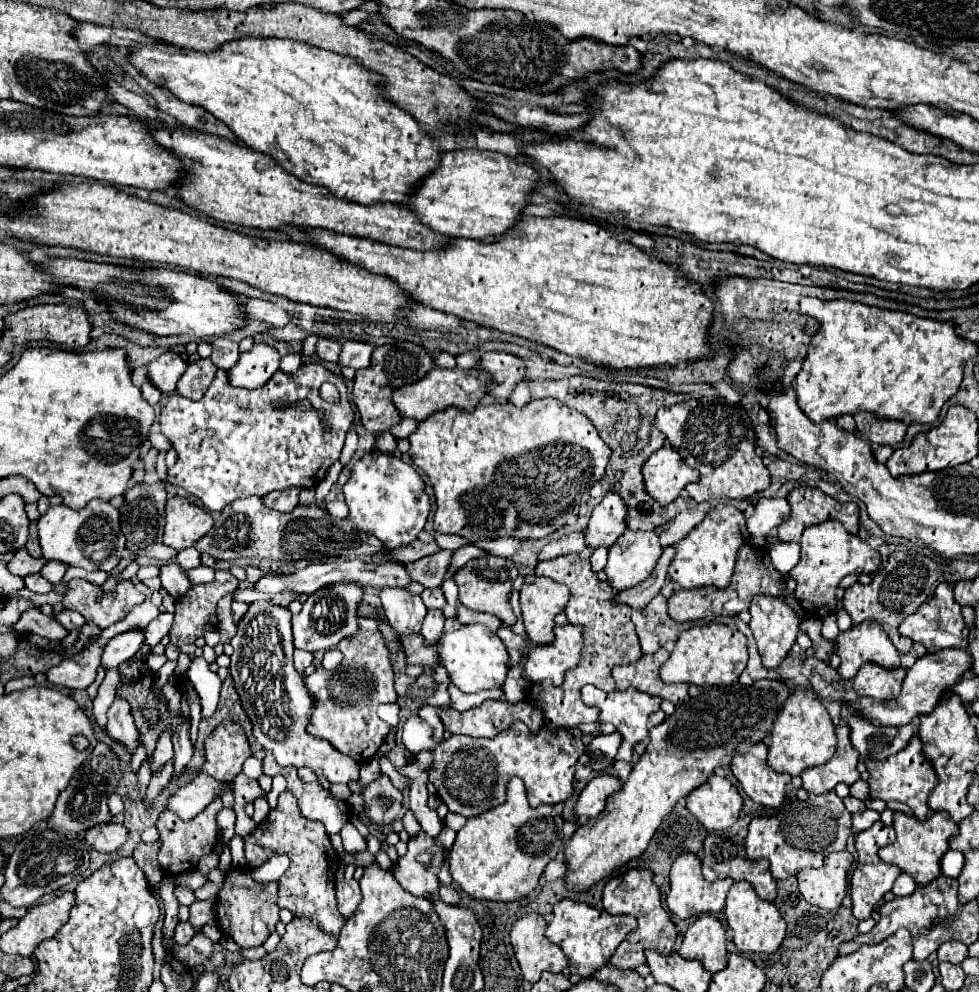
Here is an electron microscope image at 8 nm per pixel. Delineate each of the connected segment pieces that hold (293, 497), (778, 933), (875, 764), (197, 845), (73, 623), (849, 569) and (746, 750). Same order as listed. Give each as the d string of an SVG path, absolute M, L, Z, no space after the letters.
M288 487L288 491L272 491L266 495L266 505L276 509L276 511L282 511L282 513L290 513L296 505L298 505L298 493L300 493L300 487Z
M738 881L730 887L724 911L728 927L734 931L732 941L742 953L774 953L786 937L786 921L780 915L778 907L770 901L762 901L746 881Z
M912 737L910 743L906 745L906 749L902 749L896 755L890 755L884 761L874 761L874 759L866 759L866 767L870 771L870 797L872 799L882 799L882 801L900 801L906 803L914 809L916 819L924 821L930 815L930 807L928 807L928 795L930 791L936 787L938 779L936 779L936 771L930 763L930 759L924 757L922 751L922 741L920 737Z
M216 797L200 815L196 815L190 821L182 821L174 813L160 813L156 827L160 831L160 853L158 853L158 863L166 875L178 875L178 873L188 873L194 871L200 857L206 853L212 853L214 847L218 845L218 827L216 827L216 815L222 809L222 799Z
M64 609L62 613L54 615L54 619L60 621L68 629L68 637L64 639L64 647L72 649L72 645L76 645L76 635L80 633L80 627L86 623L86 619L78 611L70 611L70 609Z
M836 521L818 523L804 529L800 539L800 561L788 573L796 581L796 597L802 609L810 617L828 617L836 611L836 587L844 575L860 575L874 573L880 567L880 555L868 543L860 541L858 535L850 535Z
M740 743L736 749L736 759L732 759L732 773L740 781L746 795L760 805L778 809L786 799L786 787L790 783L790 775L776 773L766 757L766 743Z

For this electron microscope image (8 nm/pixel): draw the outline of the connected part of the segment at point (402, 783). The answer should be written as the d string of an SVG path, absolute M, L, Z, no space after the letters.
M382 757L380 759L380 771L384 771L388 777L390 777L390 781L400 789L400 791L404 791L404 789L408 789L408 785L410 785L410 779L408 777L404 777L386 757Z

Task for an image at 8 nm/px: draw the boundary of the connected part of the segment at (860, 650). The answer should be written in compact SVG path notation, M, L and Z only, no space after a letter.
M876 621L854 625L848 631L842 631L836 641L838 657L842 661L838 667L838 675L842 675L844 679L854 679L864 661L872 661L888 669L900 667L898 651Z

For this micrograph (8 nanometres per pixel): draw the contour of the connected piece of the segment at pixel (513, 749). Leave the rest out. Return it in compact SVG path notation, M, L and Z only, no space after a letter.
M516 721L510 729L492 739L452 735L442 741L434 751L434 765L428 777L448 809L466 819L502 805L506 801L508 779L512 777L524 781L532 807L556 805L566 801L574 791L574 765L582 751L582 739L574 737L568 729L552 733L548 727L542 727L538 733L530 733L524 723Z

